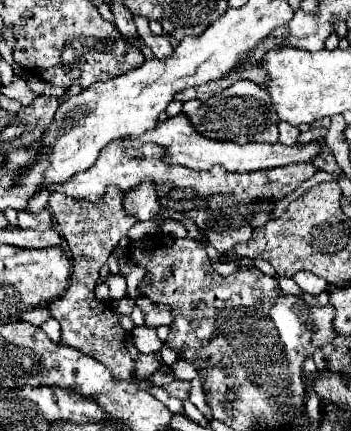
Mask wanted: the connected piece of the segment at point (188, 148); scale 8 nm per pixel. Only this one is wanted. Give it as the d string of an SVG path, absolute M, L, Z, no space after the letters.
M179 112L173 118L167 118L165 122L157 124L157 130L151 130L145 140L167 148L167 158L173 164L181 164L193 170L209 170L211 166L219 164L225 166L229 172L255 172L255 170L269 170L269 168L277 168L277 166L287 166L287 164L295 164L295 162L311 162L321 148L311 142L311 144L303 144L303 146L285 146L281 142L275 144L237 144L237 142L221 142L221 140L209 140L203 134L199 134L189 118Z

